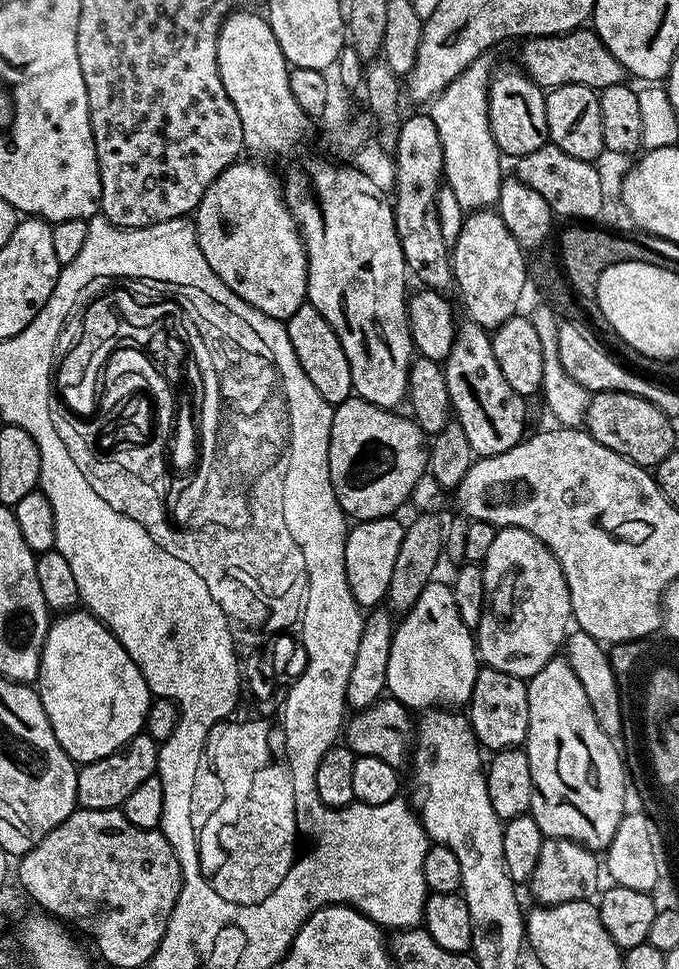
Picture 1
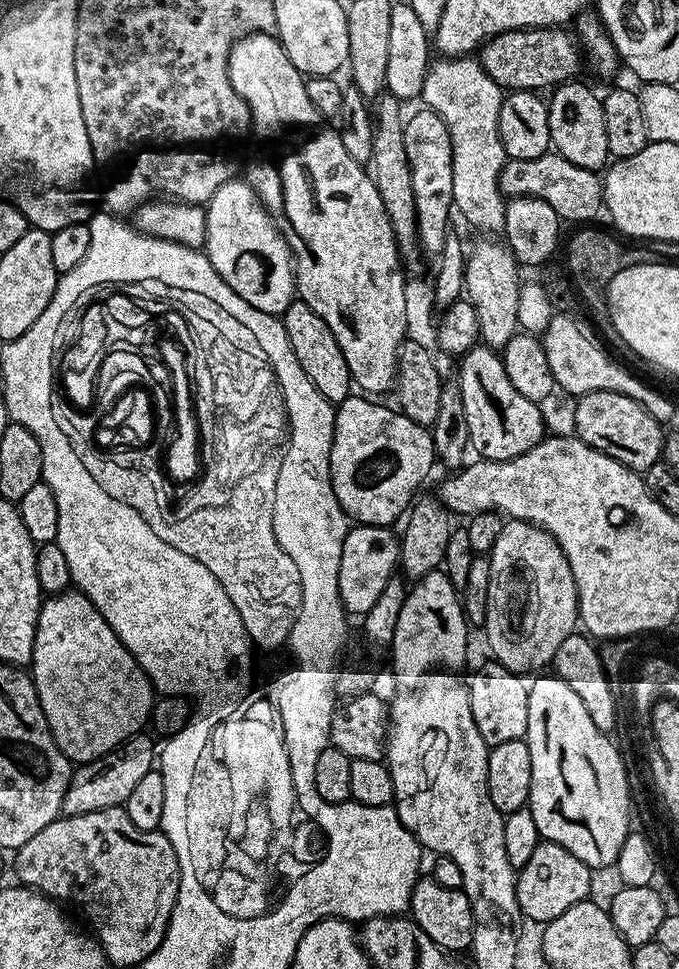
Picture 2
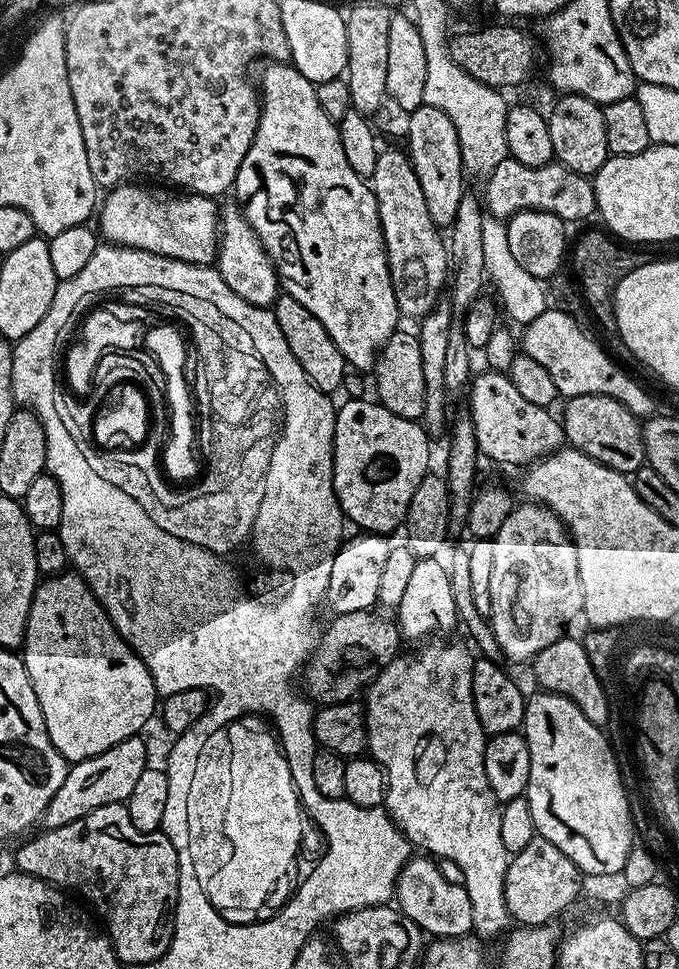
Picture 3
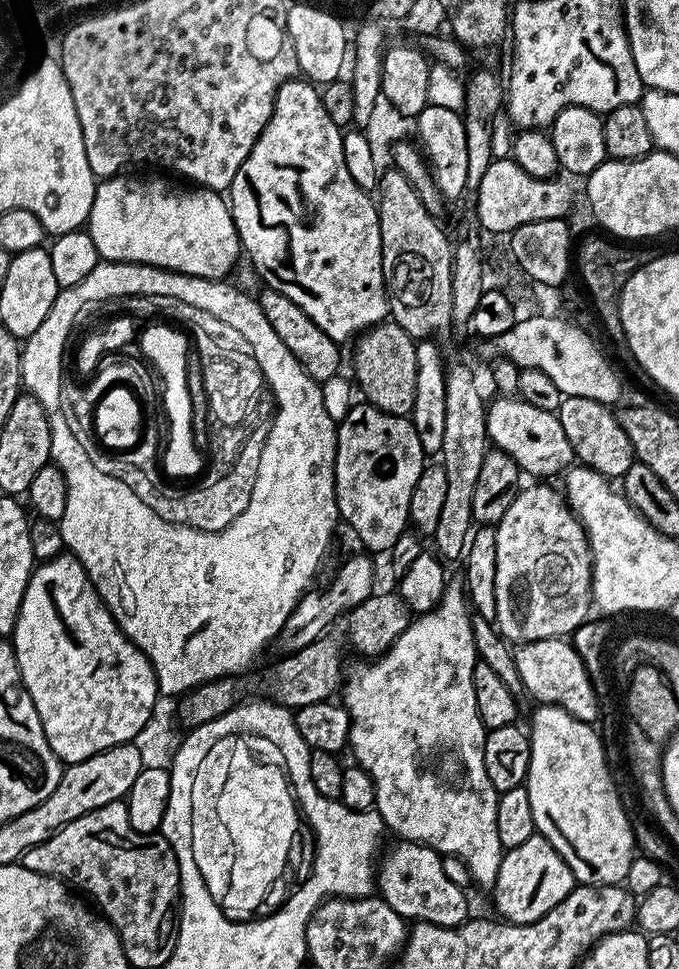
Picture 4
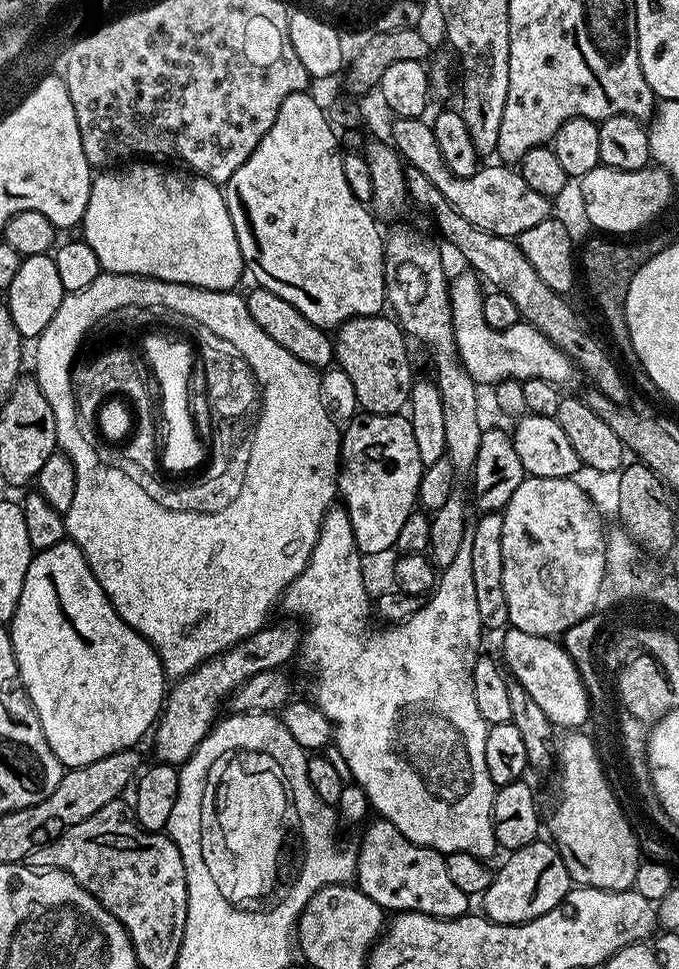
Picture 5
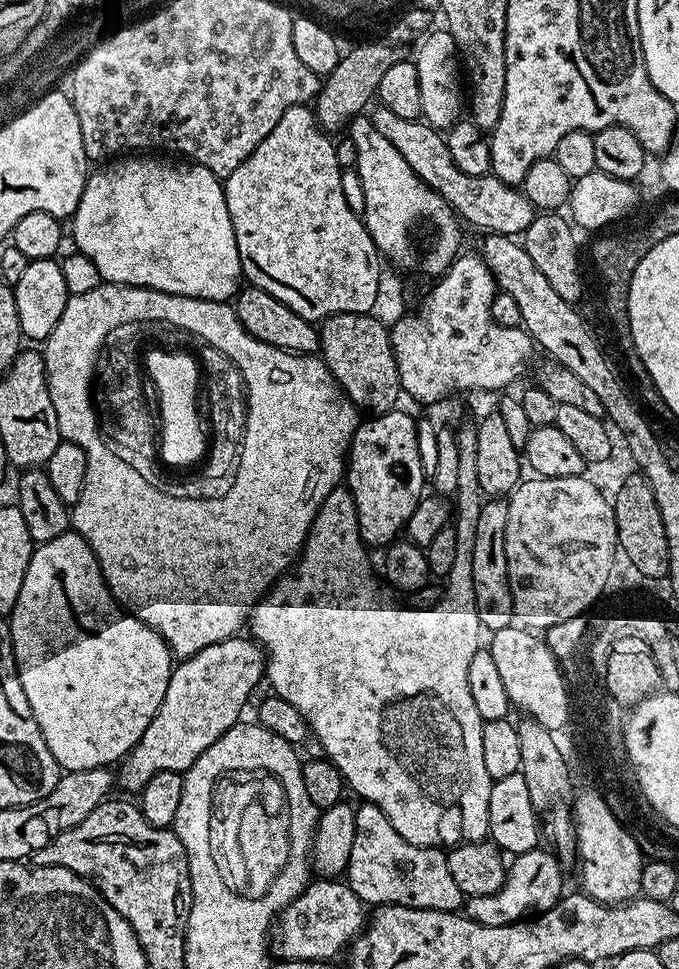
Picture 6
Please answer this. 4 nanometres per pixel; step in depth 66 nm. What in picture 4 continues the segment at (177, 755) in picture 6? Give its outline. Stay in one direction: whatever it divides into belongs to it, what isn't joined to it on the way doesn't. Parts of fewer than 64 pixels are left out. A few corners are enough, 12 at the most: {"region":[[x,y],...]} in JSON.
{"region":[[352,556],[329,588],[309,590],[278,637],[310,646],[373,595],[373,557]]}

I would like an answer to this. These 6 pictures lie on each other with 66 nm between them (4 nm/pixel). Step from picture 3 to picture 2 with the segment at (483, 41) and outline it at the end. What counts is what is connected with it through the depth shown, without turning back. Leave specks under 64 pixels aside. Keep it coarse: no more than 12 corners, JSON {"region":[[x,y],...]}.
{"region":[[567,29],[484,41],[479,64],[505,91],[571,81],[582,52]]}

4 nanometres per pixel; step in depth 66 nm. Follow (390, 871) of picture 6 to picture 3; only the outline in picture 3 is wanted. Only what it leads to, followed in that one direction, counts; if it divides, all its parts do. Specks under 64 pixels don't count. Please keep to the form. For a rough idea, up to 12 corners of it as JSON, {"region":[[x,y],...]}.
{"region":[[413,855],[394,900],[429,937],[473,931],[463,884],[446,882],[439,863]]}

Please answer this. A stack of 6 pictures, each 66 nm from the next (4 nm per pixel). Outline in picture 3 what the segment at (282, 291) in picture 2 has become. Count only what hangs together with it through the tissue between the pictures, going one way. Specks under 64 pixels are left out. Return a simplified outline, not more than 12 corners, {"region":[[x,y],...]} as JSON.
{"region":[[236,206],[220,214],[218,267],[238,298],[263,308],[275,267]]}

